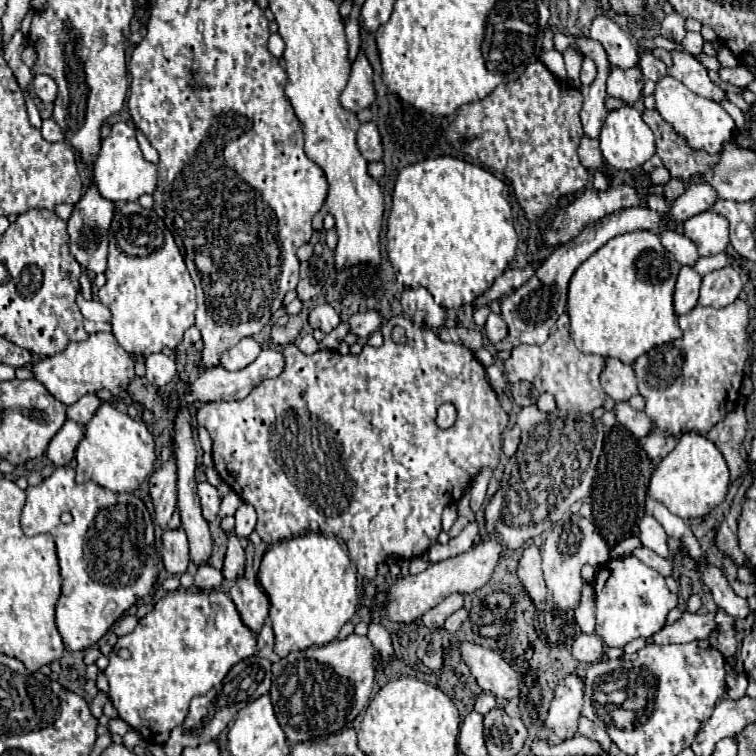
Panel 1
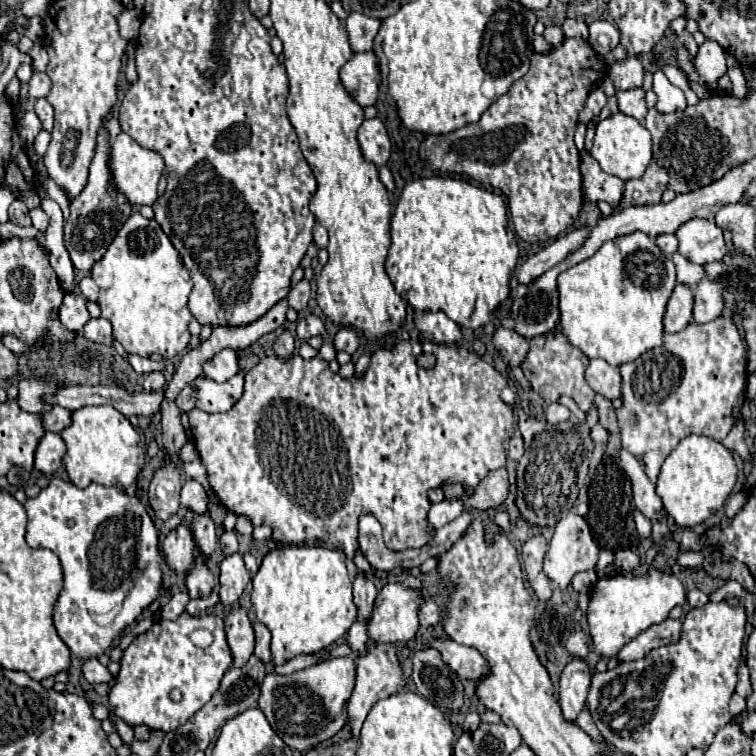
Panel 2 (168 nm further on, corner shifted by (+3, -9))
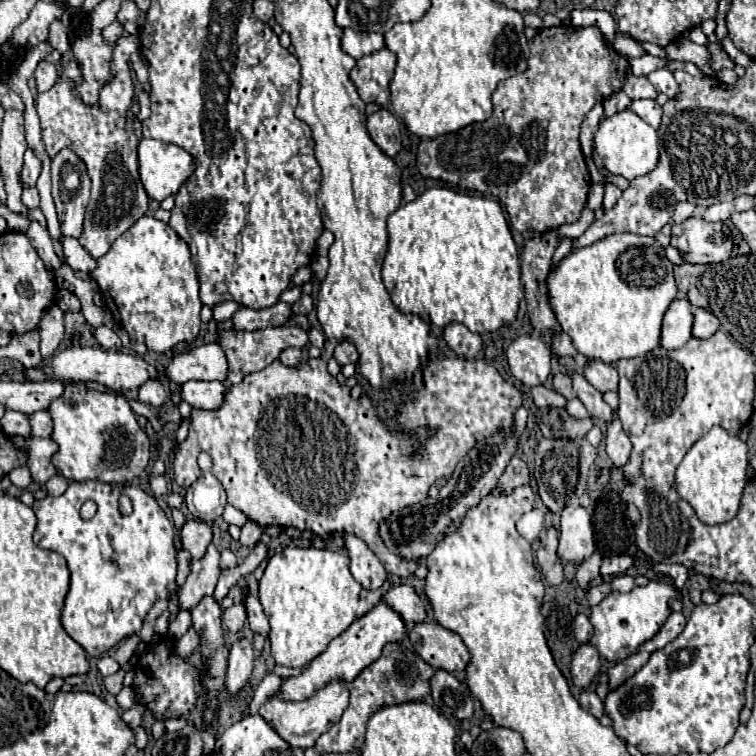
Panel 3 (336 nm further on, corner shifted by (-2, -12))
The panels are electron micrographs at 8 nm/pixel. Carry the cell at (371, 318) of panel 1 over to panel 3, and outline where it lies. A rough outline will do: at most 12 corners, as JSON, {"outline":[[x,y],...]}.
{"outline":[[343,340],[335,348],[335,360],[345,366],[357,362],[359,354],[353,342]]}

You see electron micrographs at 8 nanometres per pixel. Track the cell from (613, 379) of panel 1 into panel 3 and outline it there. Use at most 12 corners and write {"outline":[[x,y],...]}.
{"outline":[[601,360],[583,366],[599,392],[617,392],[617,370]]}

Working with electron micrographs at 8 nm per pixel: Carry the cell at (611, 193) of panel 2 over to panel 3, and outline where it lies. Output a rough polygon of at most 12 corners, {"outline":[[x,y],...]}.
{"outline":[[593,184],[587,206],[599,210],[603,206],[603,184]]}

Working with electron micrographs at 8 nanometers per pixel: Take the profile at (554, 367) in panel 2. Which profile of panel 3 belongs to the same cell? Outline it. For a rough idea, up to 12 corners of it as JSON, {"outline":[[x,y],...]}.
{"outline":[[567,374],[553,376],[553,386],[567,400],[575,398]]}

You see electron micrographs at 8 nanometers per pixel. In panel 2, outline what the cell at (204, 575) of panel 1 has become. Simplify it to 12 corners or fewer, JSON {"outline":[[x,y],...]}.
{"outline":[[218,593],[190,599],[186,611],[190,615],[206,611],[219,601]]}

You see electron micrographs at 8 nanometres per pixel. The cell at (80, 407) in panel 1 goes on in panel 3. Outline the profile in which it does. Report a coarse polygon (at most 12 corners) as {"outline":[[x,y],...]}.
{"outline":[[45,410],[29,414],[31,436],[49,438],[51,416]]}

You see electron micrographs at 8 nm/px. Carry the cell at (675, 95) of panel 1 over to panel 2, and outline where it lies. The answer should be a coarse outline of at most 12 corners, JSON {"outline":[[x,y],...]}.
{"outline":[[660,69],[652,91],[658,113],[686,109],[684,93]]}

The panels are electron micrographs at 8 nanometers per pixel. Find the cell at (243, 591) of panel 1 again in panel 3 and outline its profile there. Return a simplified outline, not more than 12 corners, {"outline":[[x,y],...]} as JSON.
{"outline":[[239,640],[229,650],[225,688],[235,696],[251,678],[253,646]]}

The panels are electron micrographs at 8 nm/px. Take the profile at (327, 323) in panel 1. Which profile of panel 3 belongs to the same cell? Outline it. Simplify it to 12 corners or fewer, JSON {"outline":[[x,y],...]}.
{"outline":[[295,324],[257,332],[217,330],[229,364],[223,384],[275,362],[285,348],[305,348]]}

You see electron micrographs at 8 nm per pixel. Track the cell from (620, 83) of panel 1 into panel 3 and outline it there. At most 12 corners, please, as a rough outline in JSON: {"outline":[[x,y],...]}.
{"outline":[[633,100],[629,106],[655,130],[663,108],[655,100]]}

